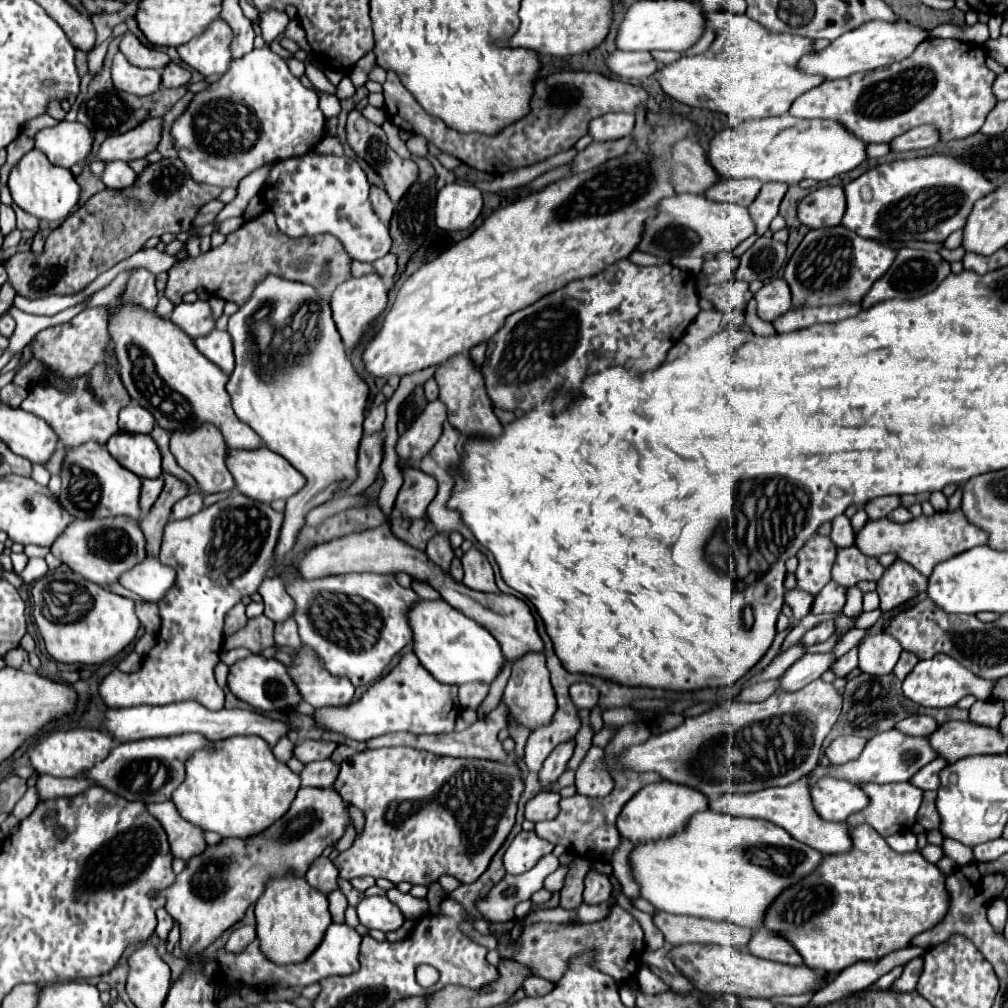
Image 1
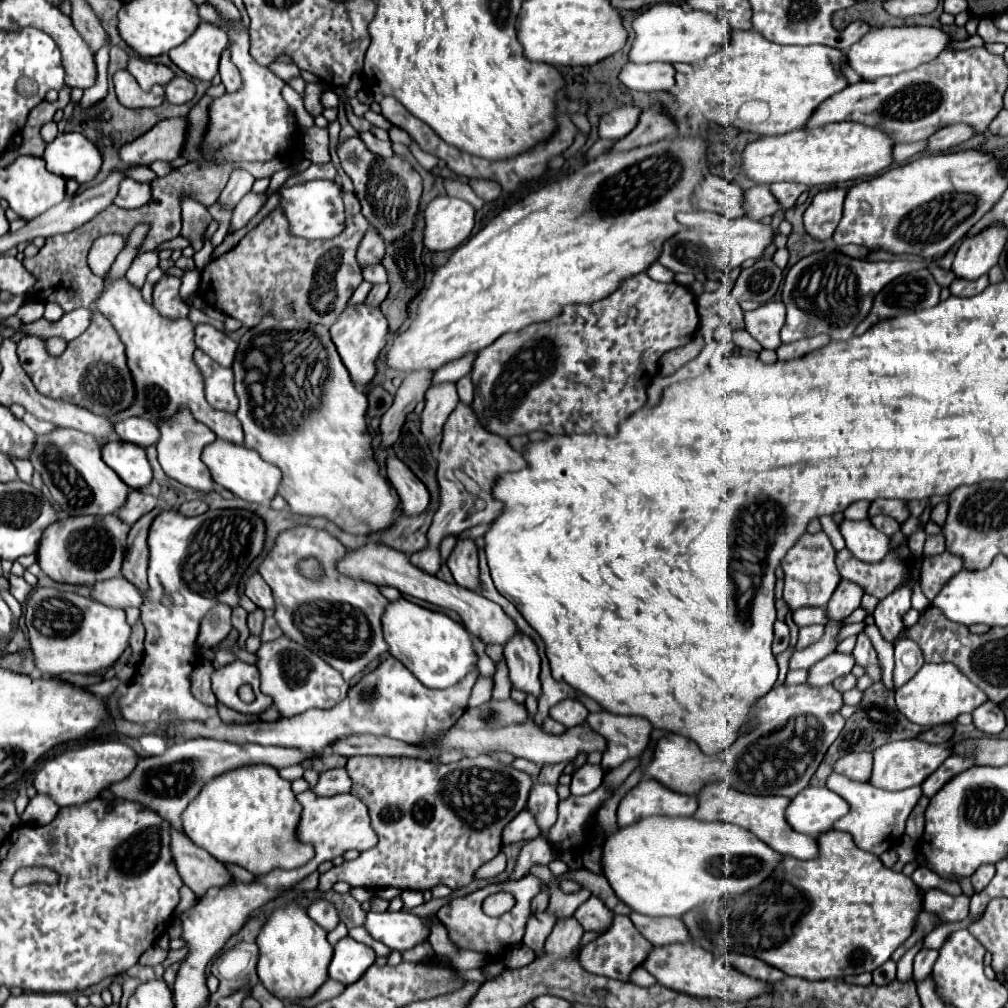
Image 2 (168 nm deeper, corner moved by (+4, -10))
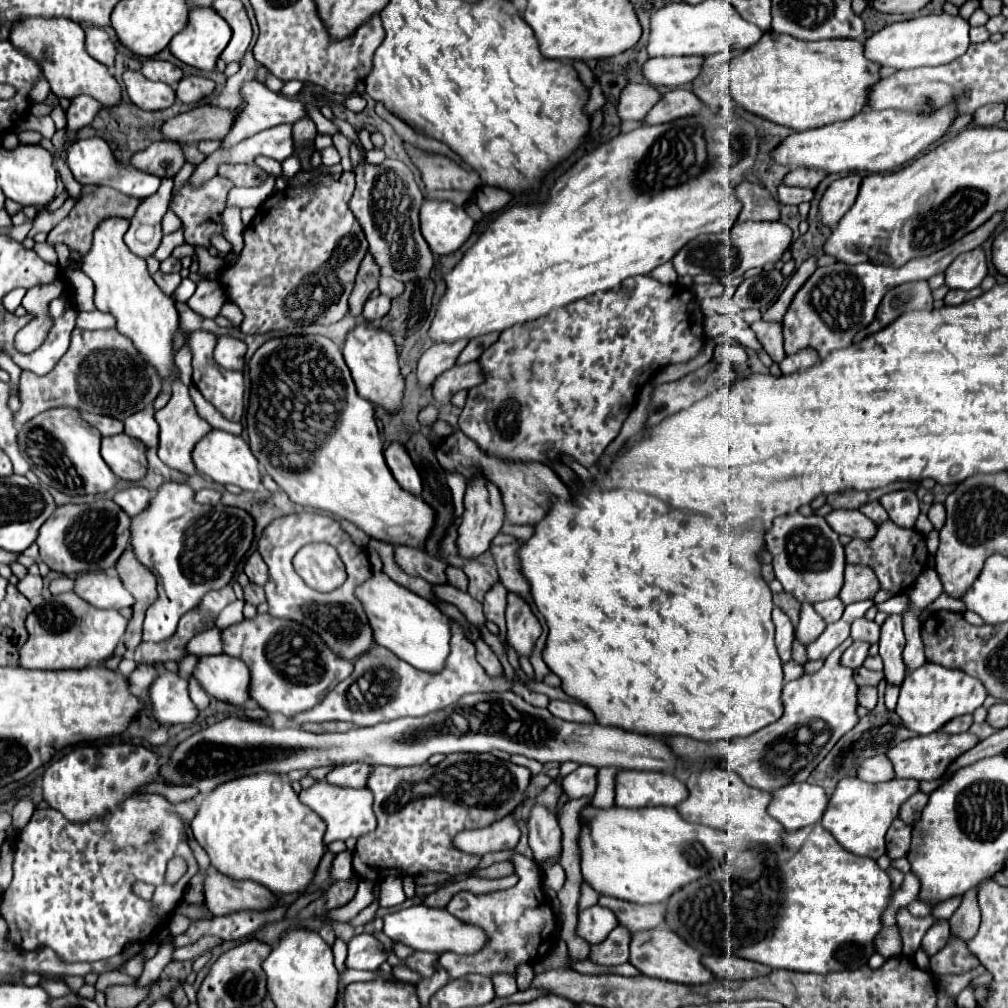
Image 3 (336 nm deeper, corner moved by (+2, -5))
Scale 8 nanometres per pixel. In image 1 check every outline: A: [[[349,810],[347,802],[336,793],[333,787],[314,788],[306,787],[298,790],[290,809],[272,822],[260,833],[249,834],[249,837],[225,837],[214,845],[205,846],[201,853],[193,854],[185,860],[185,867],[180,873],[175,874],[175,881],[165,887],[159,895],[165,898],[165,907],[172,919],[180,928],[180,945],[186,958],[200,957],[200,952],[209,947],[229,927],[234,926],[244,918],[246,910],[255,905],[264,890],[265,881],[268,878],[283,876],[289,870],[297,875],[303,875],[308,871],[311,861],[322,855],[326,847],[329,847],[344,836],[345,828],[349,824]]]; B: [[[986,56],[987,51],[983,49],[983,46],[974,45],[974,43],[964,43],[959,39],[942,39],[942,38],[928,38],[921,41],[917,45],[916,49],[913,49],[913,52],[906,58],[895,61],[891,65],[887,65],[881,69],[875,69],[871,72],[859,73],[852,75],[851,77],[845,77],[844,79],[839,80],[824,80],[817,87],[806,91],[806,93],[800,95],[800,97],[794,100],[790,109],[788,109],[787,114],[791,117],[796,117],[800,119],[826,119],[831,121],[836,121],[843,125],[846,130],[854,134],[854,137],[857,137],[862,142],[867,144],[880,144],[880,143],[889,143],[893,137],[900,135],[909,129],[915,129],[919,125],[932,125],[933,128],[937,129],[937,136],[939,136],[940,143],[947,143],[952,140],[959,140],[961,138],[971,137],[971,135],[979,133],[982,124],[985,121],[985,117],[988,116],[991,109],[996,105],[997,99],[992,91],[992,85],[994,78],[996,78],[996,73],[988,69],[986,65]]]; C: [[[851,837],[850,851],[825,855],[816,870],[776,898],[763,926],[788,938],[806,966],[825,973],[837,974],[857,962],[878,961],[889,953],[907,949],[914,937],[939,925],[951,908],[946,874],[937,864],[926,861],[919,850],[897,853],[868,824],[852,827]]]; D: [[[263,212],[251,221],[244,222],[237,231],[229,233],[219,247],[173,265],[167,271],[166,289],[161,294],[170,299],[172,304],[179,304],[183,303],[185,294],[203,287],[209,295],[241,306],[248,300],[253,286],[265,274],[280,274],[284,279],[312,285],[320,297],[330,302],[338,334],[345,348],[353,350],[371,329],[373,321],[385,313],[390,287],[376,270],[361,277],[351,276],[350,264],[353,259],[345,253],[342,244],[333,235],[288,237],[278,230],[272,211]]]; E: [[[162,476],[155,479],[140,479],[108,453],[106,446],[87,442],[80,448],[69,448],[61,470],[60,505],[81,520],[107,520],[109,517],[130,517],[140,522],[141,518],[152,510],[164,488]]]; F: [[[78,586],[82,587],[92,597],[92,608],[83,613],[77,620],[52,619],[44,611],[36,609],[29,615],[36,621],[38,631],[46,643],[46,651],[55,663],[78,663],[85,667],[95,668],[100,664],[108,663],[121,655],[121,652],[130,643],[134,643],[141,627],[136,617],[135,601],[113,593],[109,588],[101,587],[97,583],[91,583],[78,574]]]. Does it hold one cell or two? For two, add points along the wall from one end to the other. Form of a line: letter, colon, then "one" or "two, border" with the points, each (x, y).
A: one
B: one
C: one
D: two, border (350, 276), (335, 288), (331, 293), (329, 301)
E: two, border (143, 479), (139, 495), (139, 506), (143, 515)
F: one

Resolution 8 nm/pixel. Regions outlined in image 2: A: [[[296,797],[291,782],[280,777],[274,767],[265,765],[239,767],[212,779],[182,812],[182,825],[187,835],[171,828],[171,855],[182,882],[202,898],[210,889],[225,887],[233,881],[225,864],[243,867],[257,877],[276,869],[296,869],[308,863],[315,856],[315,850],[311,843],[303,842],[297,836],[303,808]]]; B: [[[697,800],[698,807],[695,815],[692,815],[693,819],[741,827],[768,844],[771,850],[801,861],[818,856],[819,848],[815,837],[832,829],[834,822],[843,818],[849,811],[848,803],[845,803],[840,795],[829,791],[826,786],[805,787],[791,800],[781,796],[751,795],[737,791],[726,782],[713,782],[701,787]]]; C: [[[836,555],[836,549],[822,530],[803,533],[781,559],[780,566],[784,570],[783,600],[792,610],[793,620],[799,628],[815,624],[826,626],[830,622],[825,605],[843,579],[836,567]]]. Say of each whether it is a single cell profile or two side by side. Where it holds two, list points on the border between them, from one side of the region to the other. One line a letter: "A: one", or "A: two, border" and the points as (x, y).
A: two, border (187, 835), (198, 846), (201, 846), (225, 863)
B: two, border (791, 800), (785, 807), (785, 821), (794, 830), (810, 834), (814, 838)
C: two, border (824, 606), (802, 606), (796, 608), (793, 612)

